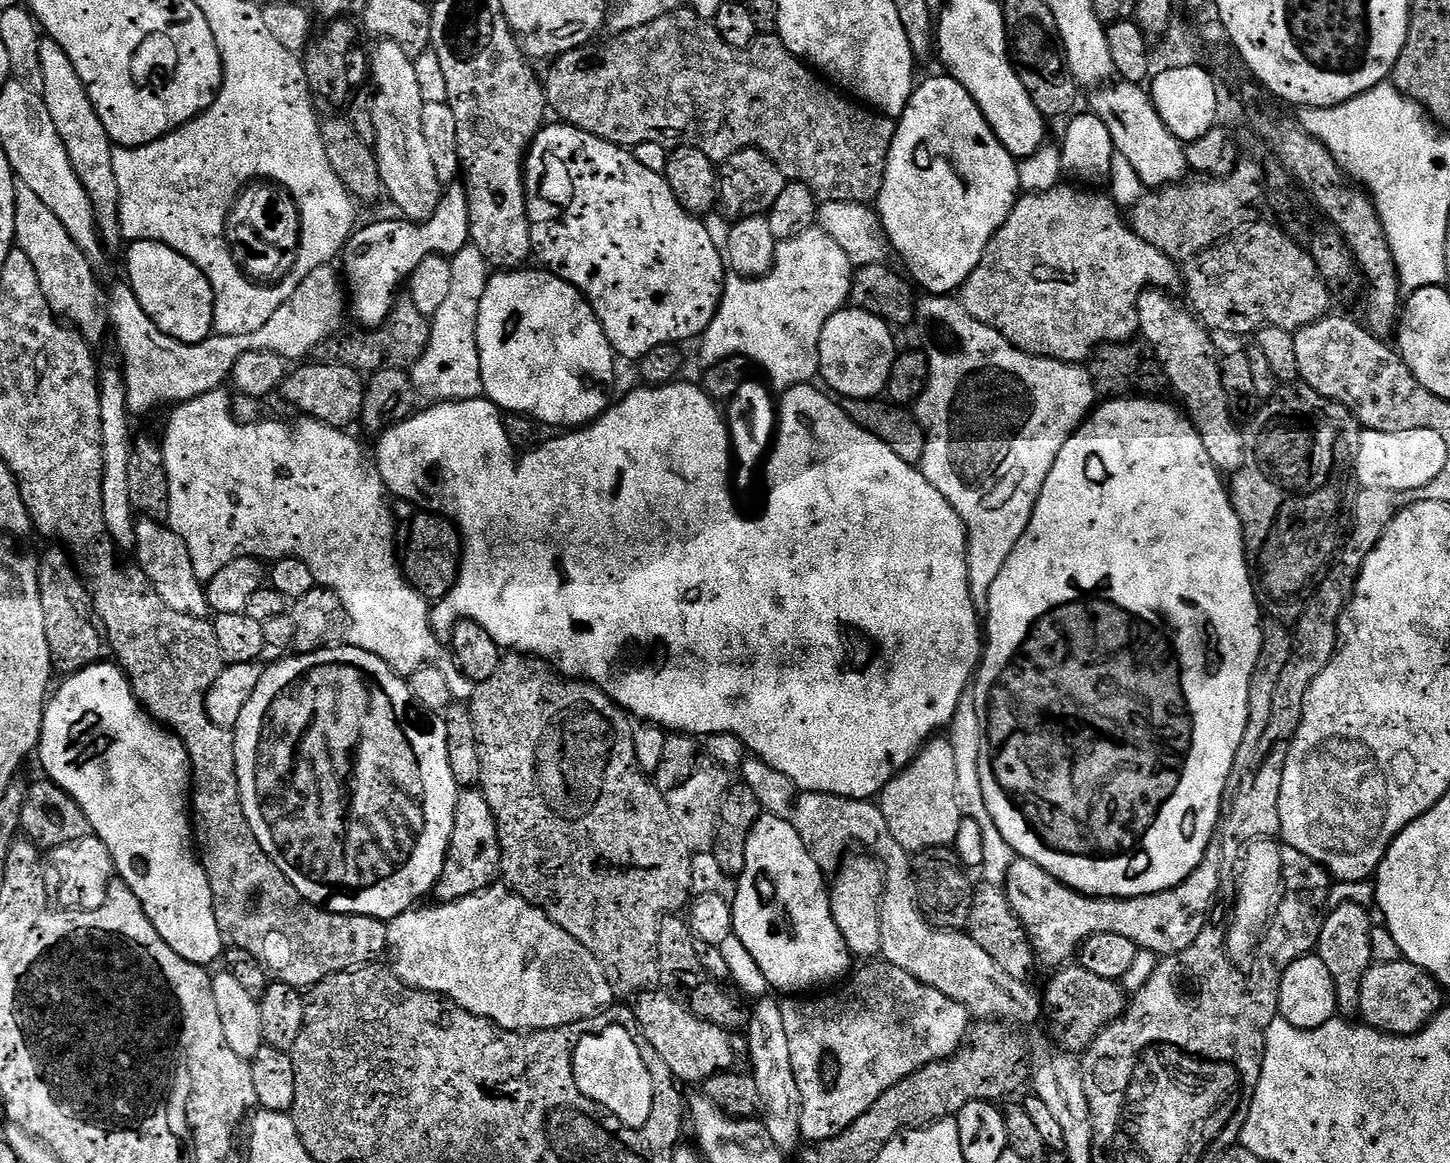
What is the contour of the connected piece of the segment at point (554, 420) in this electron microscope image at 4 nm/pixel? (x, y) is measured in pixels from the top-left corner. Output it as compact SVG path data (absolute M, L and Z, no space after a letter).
M500 270L489 275L486 294L482 294L482 306L478 306L478 330L476 341L478 342L478 354L480 355L480 369L482 370L482 386L484 396L491 400L497 408L508 414L531 416L539 424L548 424L554 430L575 430L591 424L610 406L608 395L612 392L612 383L616 380L616 363L618 357L612 351L612 343L606 338L604 327L594 314L594 310L588 304L588 300L578 289L553 272L539 270L540 272L528 272L529 270Z

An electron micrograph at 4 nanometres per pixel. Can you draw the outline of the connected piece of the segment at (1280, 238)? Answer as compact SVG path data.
M1267 222L1249 224L1235 236L1212 245L1183 265L1182 288L1188 291L1187 303L1205 328L1216 334L1229 332L1232 336L1249 335L1248 337L1262 328L1281 328L1295 333L1329 315L1331 308L1328 307L1331 306L1333 297L1327 284L1320 279L1316 263L1301 245L1299 248L1283 232L1283 227L1280 228Z

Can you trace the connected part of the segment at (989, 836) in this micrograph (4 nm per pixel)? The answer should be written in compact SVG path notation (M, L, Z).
M966 694L960 700L950 725L950 739L954 746L954 758L958 773L958 794L960 795L960 811L976 823L980 831L980 856L984 859L983 883L1003 886L1014 859L1012 848L1002 838L998 826L994 826L994 818L990 818L990 810L986 806L986 798L982 792L982 774L980 759L984 749L984 725L976 709L975 695Z

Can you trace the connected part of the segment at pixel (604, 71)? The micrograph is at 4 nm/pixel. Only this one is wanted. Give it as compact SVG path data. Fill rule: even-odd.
M684 6L684 8L674 9L673 12L665 11L658 18L654 18L654 22L650 22L646 26L638 26L629 32L621 32L612 39L616 40L602 45L601 48L585 46L555 57L554 63L551 65L553 68L548 72L548 80L546 76L544 94L548 98L549 109L553 113L556 111L560 115L557 117L563 123L573 124L578 130L586 130L586 134L594 134L606 142L616 144L619 148L629 150L642 146L642 142L658 142L669 149L689 144L694 150L702 150L702 154L706 154L706 158L710 158L713 162L723 162L742 150L757 148L765 152L776 163L778 170L782 170L785 181L793 184L805 184L820 202L854 202L855 204L871 205L880 196L897 121L853 102L847 95L837 91L831 83L818 78L817 73L805 61L794 55L784 45L779 35L757 35L756 40L750 42L750 46L745 48L726 46L726 42L722 42L713 21L703 20L691 6Z

